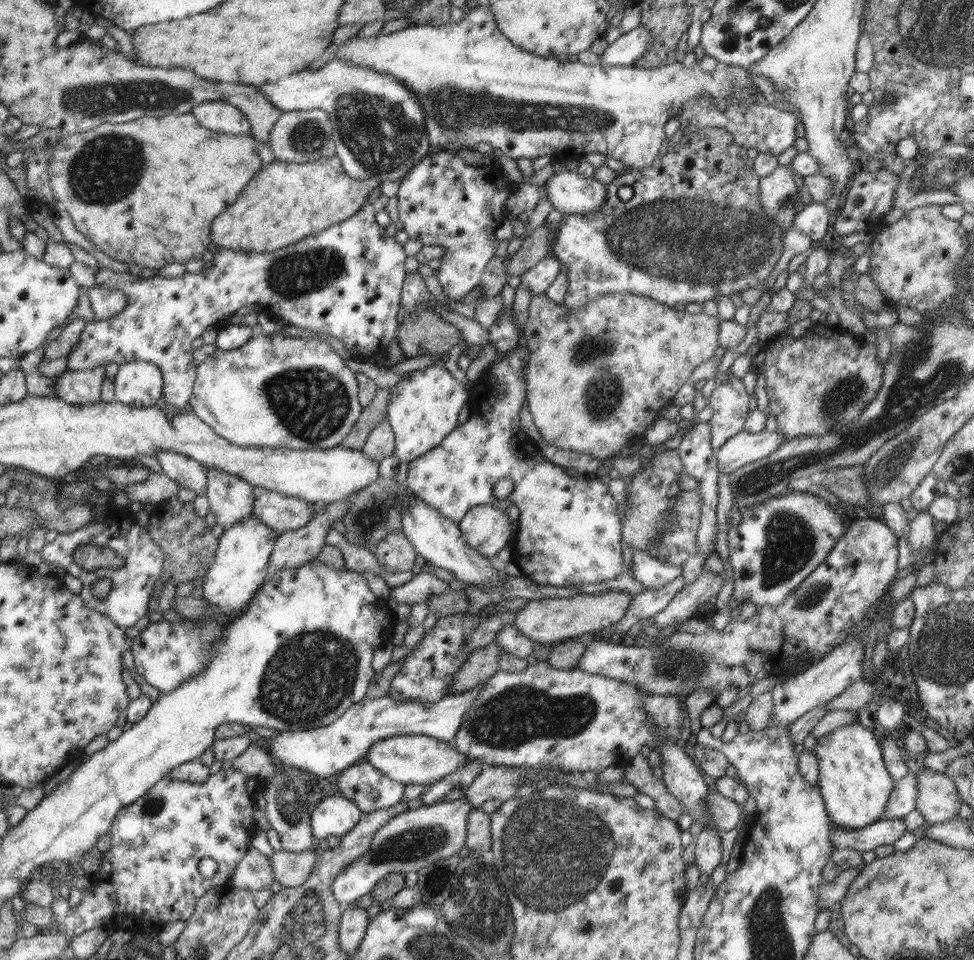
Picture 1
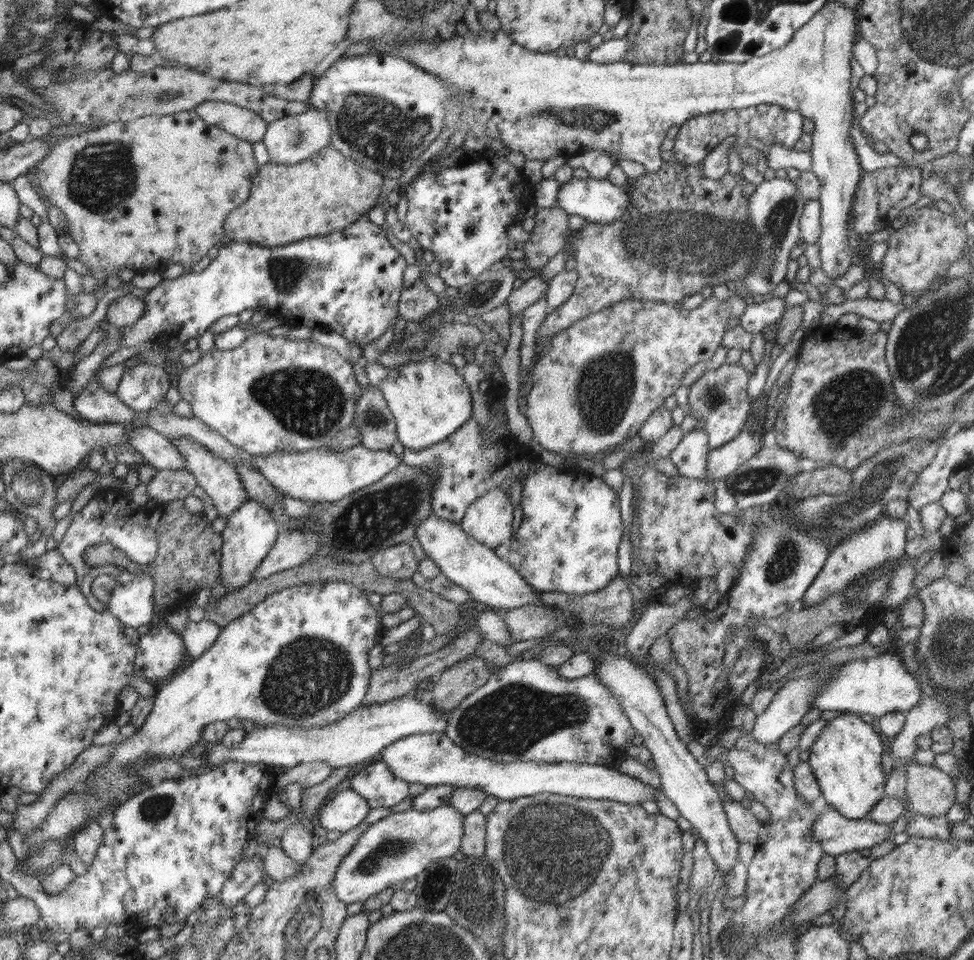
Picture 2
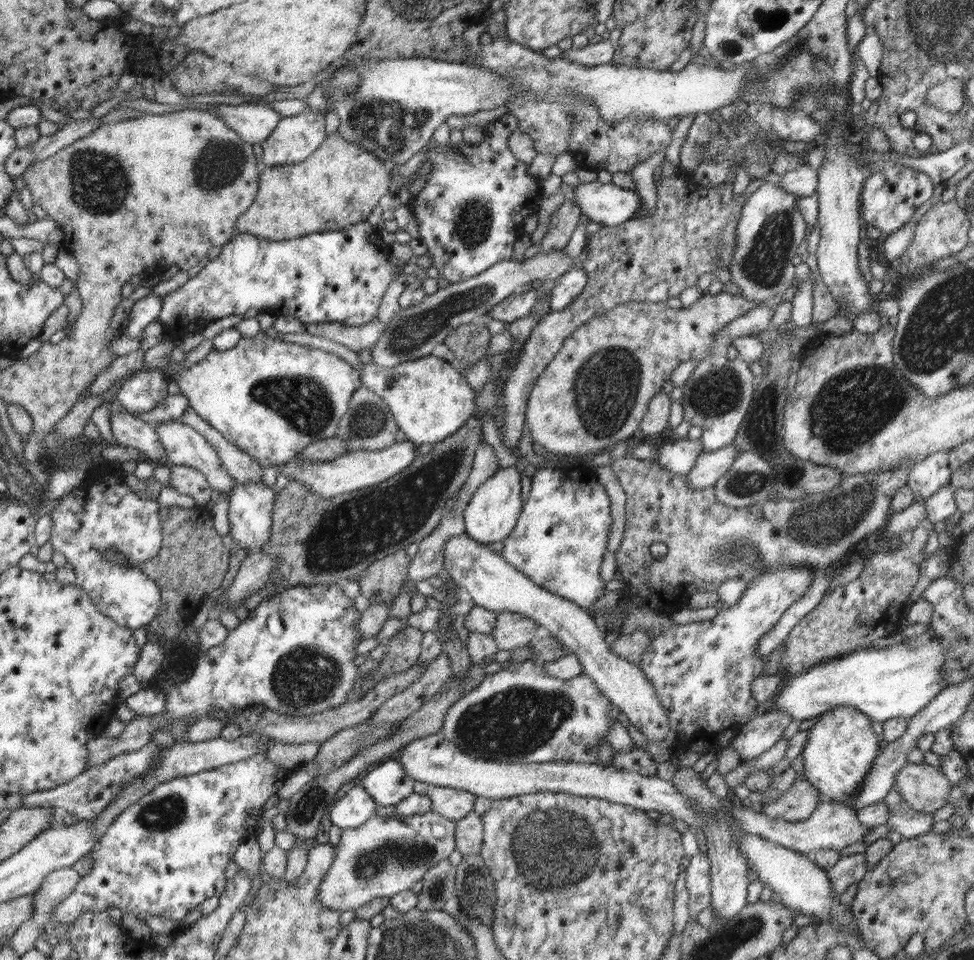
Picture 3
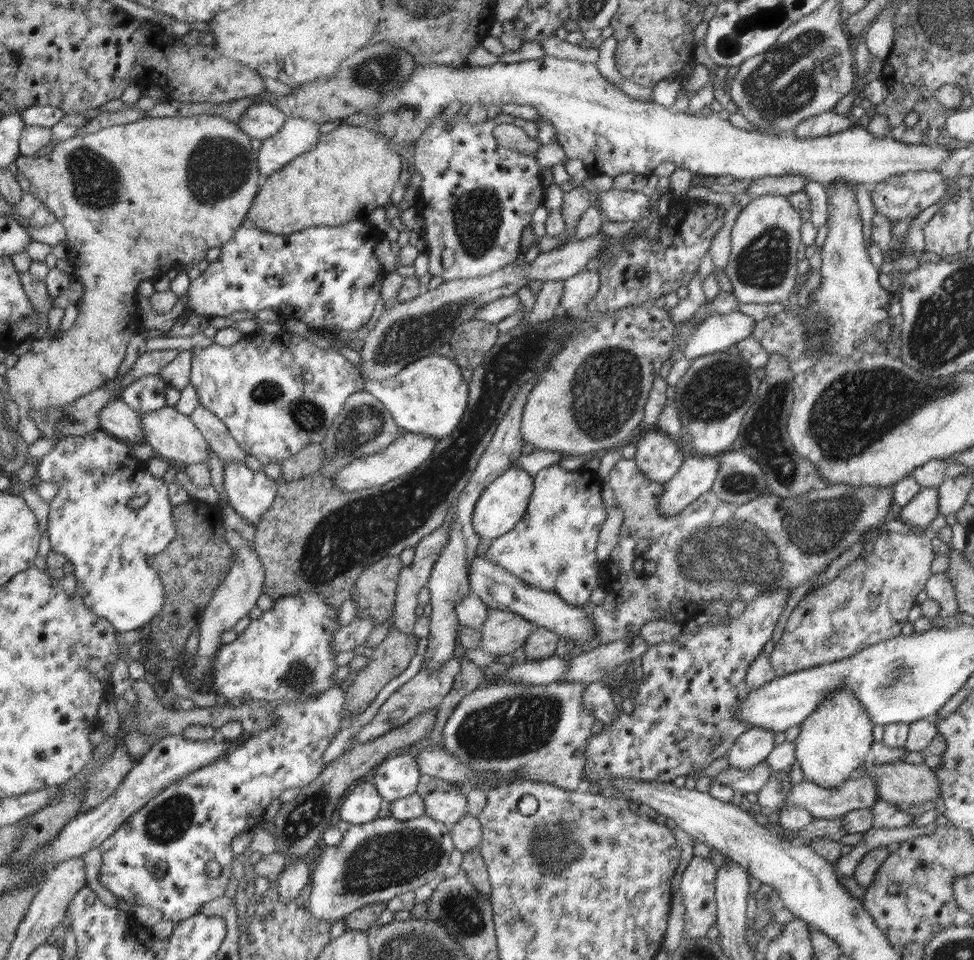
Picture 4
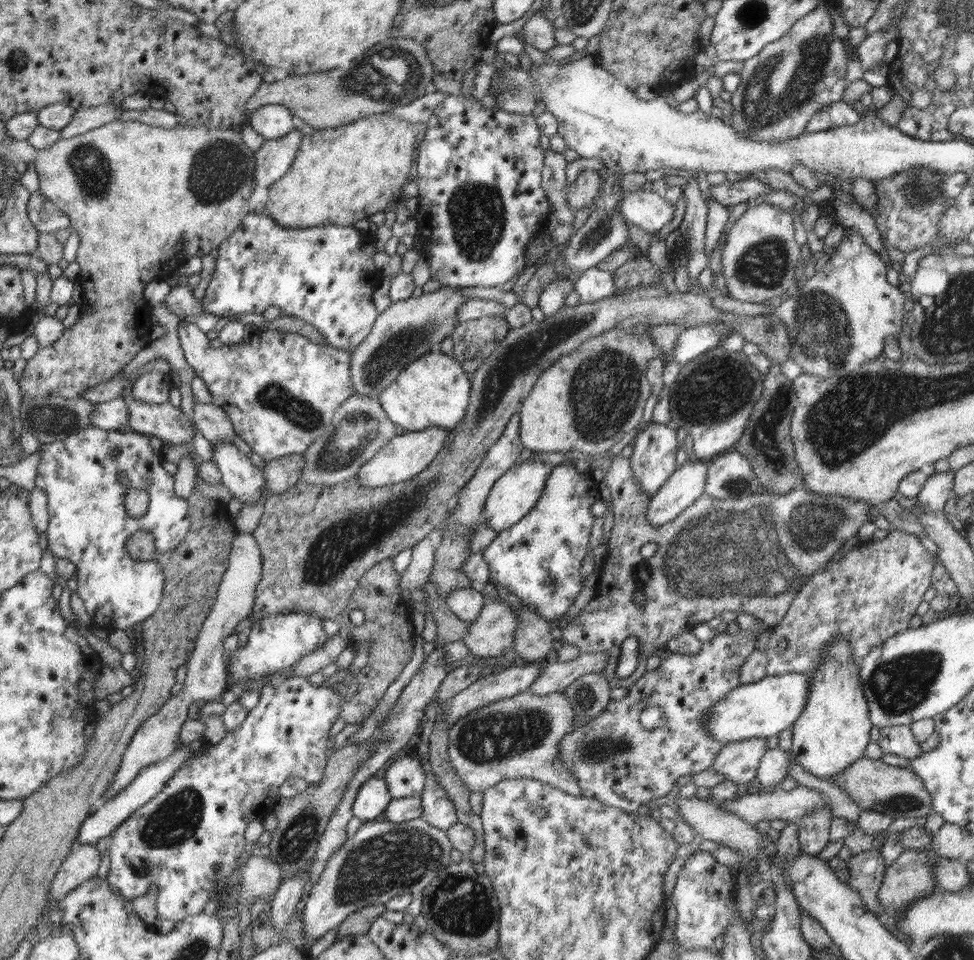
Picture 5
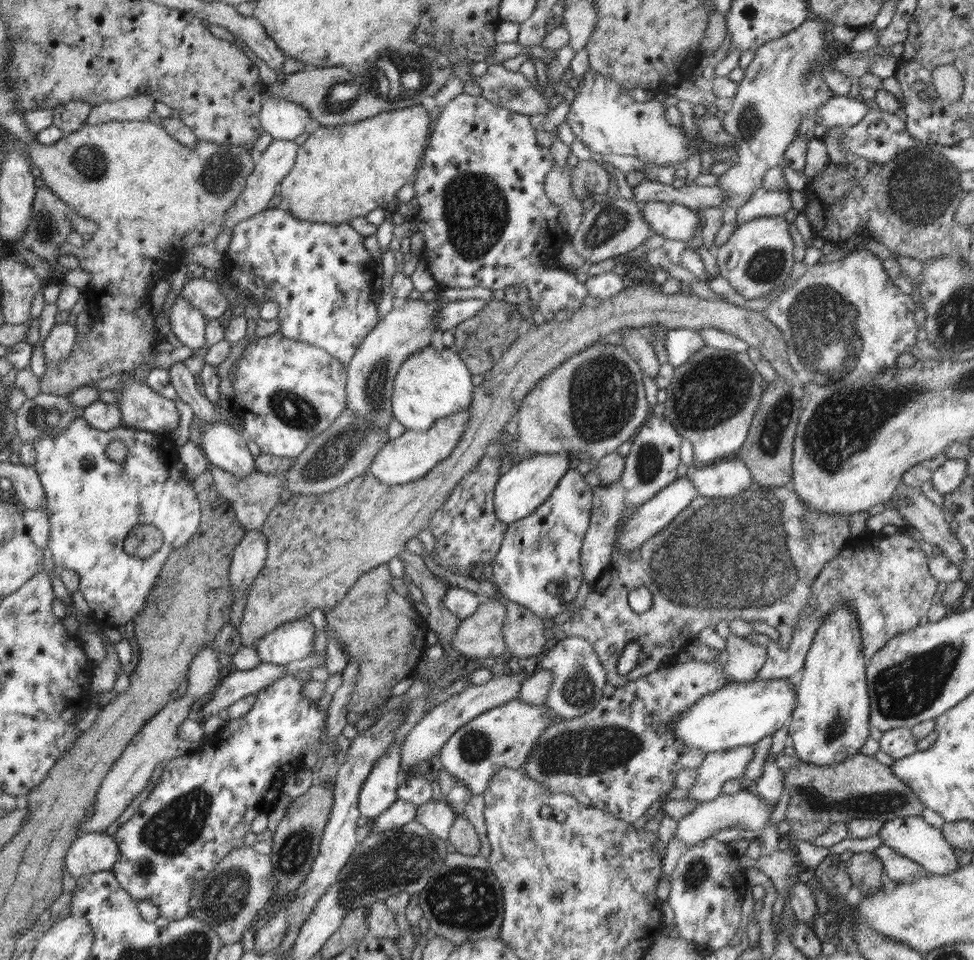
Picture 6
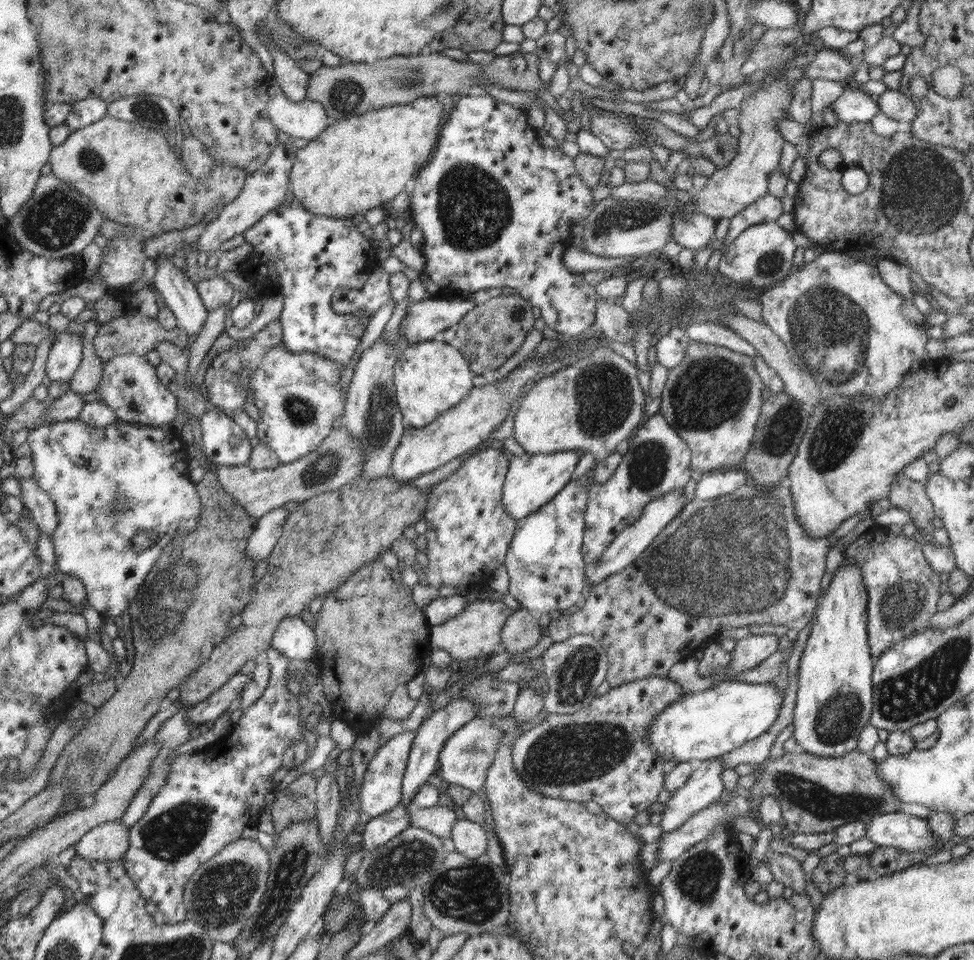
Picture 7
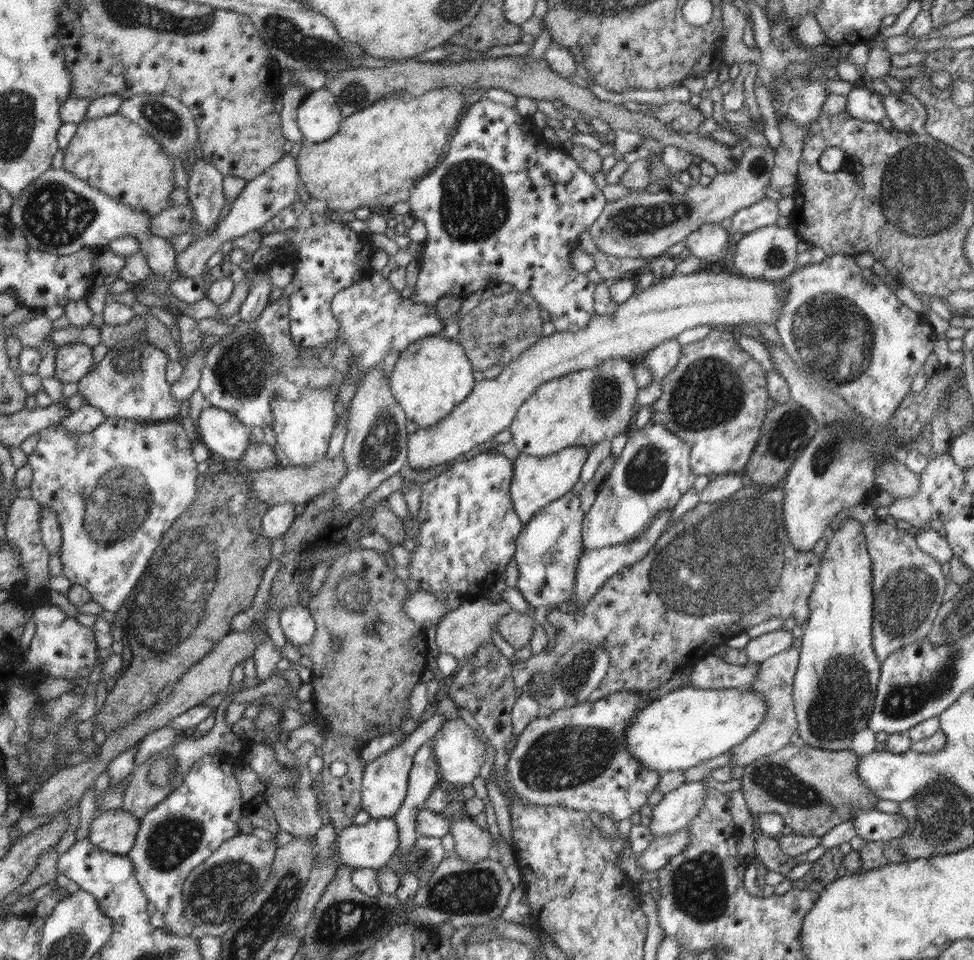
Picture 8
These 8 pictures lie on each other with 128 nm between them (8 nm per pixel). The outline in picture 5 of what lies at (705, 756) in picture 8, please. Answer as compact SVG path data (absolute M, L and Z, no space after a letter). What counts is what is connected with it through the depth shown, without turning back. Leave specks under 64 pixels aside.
M798 673L766 675L758 682L738 686L710 708L707 718L701 721L705 729L724 744L749 738L778 736L782 730L790 728L805 709L809 696L809 678L809 674Z

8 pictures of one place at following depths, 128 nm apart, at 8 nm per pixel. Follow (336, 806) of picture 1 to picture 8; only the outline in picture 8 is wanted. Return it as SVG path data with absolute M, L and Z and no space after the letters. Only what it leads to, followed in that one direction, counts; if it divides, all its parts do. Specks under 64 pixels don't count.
M435 713L426 716L420 724L400 744L394 745L390 750L381 754L365 766L361 782L361 801L363 809L371 818L392 817L398 812L407 793L409 772L414 760L415 752L424 743L431 741L433 736L441 729L447 717Z

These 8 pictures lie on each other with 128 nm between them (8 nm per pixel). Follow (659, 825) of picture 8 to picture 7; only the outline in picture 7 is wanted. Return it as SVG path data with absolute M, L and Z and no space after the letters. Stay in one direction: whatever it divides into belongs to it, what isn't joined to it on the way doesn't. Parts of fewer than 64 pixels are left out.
M720 757L696 764L684 786L675 790L672 797L665 801L666 809L661 814L660 824L663 833L672 833L690 815L721 800L724 769L725 764Z

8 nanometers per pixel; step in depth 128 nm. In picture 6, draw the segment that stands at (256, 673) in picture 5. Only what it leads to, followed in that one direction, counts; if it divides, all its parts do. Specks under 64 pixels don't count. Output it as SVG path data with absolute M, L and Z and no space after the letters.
M301 618L291 622L284 622L272 633L262 636L255 642L255 649L261 662L268 662L277 665L286 665L289 662L302 660L314 652L315 627L309 618Z

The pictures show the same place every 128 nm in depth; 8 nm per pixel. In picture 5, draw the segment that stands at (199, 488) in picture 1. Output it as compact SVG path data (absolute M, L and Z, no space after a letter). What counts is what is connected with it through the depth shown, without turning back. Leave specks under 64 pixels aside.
M120 397L114 400L96 403L91 412L92 425L104 430L126 432L128 426L129 406L126 400Z

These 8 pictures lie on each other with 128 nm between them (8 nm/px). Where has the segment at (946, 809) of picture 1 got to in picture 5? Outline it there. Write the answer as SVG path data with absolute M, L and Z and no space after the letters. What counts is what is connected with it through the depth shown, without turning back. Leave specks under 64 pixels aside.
M863 756L830 781L845 790L860 810L878 811L893 819L926 817L933 810L932 797L922 779L908 767L890 766Z

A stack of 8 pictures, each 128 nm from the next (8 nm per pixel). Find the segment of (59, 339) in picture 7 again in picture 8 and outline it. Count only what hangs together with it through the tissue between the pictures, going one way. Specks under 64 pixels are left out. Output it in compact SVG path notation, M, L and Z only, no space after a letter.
M68 344L58 348L55 360L55 378L62 383L77 383L88 374L93 350L84 344Z

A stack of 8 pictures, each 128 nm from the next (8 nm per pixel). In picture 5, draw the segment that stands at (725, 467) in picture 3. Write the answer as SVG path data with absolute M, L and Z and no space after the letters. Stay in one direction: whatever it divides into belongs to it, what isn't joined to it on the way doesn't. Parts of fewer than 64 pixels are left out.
M684 462L649 500L648 522L660 526L674 520L683 510L705 494L708 462Z

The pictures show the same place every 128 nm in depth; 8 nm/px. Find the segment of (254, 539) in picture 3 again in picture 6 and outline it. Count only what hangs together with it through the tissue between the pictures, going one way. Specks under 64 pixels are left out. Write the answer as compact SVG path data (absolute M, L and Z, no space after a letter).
M206 422L202 434L204 454L211 466L217 466L236 478L255 472L255 458L246 446L248 439L234 430L230 422Z

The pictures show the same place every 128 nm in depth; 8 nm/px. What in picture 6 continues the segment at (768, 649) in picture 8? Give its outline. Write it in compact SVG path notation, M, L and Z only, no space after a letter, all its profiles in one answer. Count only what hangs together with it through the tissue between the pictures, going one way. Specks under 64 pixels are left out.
M728 636L728 650L723 659L724 674L736 683L758 678L762 665L768 660L767 648L744 639Z

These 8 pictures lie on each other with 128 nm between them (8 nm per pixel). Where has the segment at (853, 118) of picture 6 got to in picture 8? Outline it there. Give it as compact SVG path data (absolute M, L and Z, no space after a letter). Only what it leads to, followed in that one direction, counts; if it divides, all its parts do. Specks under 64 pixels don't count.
M857 85L846 96L846 111L863 122L880 123L886 118L880 94L870 89L858 88Z

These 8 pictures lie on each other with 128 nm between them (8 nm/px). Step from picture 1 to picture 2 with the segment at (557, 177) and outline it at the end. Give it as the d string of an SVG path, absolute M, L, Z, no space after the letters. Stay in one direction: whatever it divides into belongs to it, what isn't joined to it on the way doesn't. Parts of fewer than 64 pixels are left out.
M573 176L559 186L555 206L586 221L612 224L622 218L628 204L628 193L607 178L582 180Z

